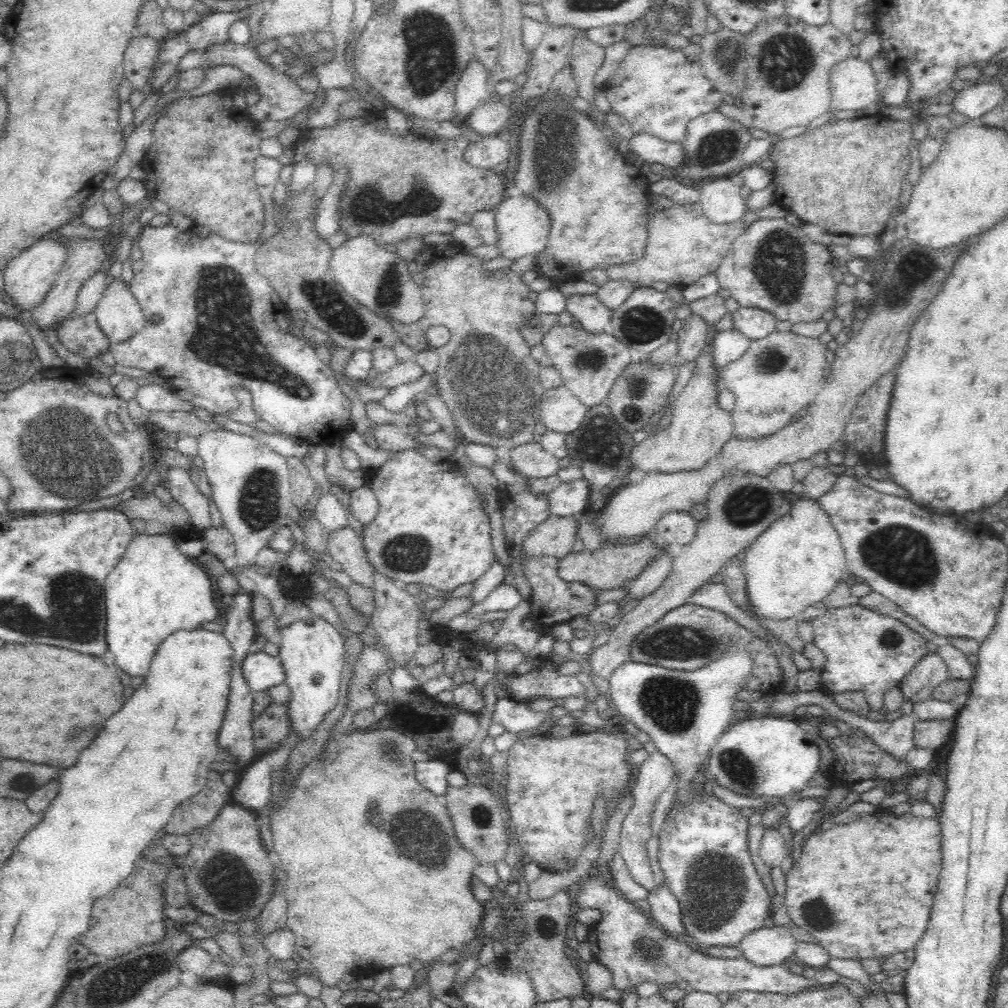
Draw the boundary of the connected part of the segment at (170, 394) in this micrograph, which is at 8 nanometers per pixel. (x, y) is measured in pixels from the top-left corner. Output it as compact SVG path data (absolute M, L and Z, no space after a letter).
M158 384L140 385L134 394L143 412L184 411L192 413L193 406L181 399L170 386Z

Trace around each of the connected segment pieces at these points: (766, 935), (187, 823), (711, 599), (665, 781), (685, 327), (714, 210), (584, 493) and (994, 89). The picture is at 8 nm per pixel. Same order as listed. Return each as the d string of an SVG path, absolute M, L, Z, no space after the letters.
M772 926L760 928L748 934L738 948L742 951L743 958L758 966L775 966L795 954L796 944L788 928Z
M211 770L204 788L176 807L175 814L180 815L174 815L162 832L190 836L192 831L209 825L220 812L220 808L229 801L230 796L222 781L222 775Z
M723 583L704 584L697 592L690 596L690 604L695 604L704 608L722 612L726 616L734 619L738 625L751 631L756 637L764 641L777 637L768 628L761 626L758 619L750 617L746 611L742 610L727 594Z
M660 751L648 755L647 759L635 769L634 782L630 790L630 796L633 799L633 805L625 816L621 828L621 835L619 841L619 850L632 875L632 878L638 883L647 888L649 892L654 888L654 872L650 865L646 852L646 844L650 836L652 836L651 816L655 810L654 805L662 796L663 792L667 790L673 781L674 769L670 759L662 755Z
M691 313L683 320L680 332L677 333L678 352L672 360L678 368L695 360L696 356L708 345L709 324L698 315Z
M728 176L707 179L698 189L700 206L712 222L731 223L743 217L747 211L740 194L740 186L732 183Z
M584 479L570 484L561 483L548 496L550 515L568 518L575 514L585 514L589 507L589 493L589 483Z
M999 82L976 83L954 98L951 106L955 112L977 121L983 114L994 111L1006 100L1006 91Z

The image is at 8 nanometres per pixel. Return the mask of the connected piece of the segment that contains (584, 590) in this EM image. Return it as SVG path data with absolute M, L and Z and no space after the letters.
M552 556L534 557L524 566L523 572L532 587L531 618L540 627L550 630L555 624L568 623L568 620L576 616L588 616L592 608L596 606L596 594L588 586L578 583L568 583L558 577L559 559Z

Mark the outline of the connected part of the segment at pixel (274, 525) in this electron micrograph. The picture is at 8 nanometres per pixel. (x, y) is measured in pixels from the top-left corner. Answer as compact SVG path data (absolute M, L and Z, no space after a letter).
M224 428L202 434L198 440L197 455L204 463L203 472L212 490L212 499L222 513L223 528L230 531L235 540L236 566L233 572L252 568L257 554L267 546L272 534L278 528L289 524L288 511L293 504L287 459L257 439Z

